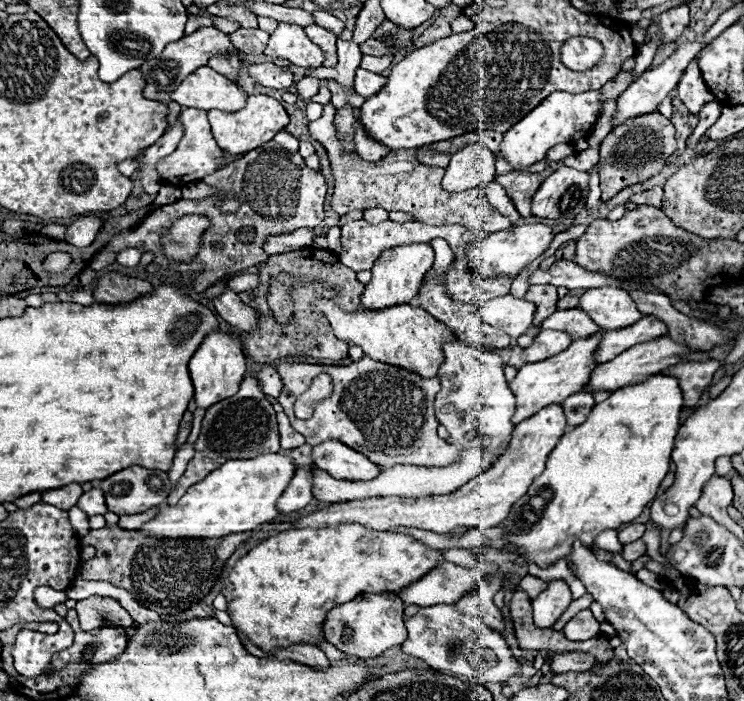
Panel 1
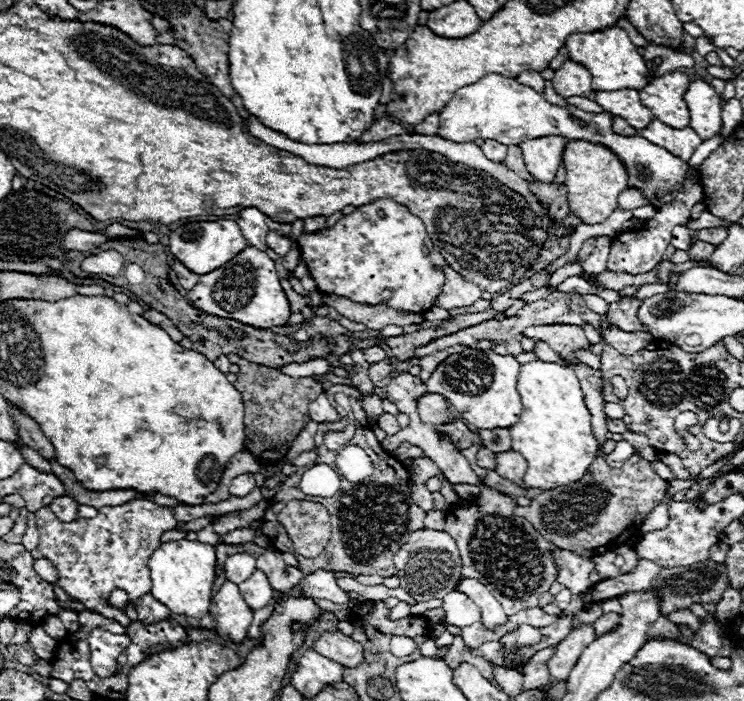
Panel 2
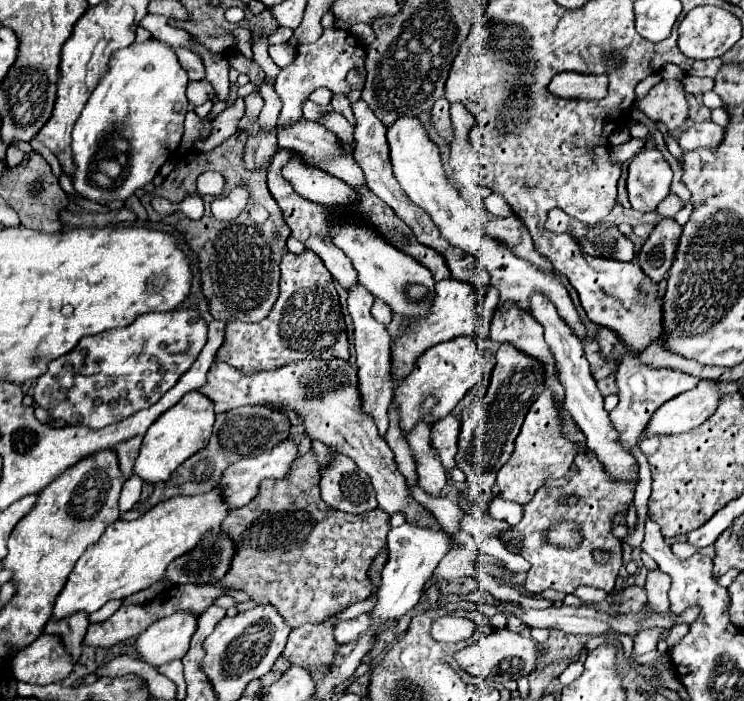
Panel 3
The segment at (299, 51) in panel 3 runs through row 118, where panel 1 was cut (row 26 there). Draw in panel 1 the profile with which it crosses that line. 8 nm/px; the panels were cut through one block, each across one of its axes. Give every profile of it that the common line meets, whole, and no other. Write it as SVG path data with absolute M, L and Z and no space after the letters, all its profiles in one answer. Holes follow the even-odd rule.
M278 24L264 54L286 58L302 68L320 68L324 62L324 52L306 36L304 28L296 24Z

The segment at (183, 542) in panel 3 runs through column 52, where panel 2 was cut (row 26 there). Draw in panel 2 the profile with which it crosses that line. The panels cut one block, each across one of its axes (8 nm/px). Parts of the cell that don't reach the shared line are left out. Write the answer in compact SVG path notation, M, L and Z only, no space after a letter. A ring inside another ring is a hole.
M610 26L588 34L572 34L566 38L564 46L572 62L578 62L584 68L588 68L588 72L592 74L594 90L622 90L622 88L642 90L650 82L650 74L642 56L638 54L636 46L630 42L628 34L618 26Z

